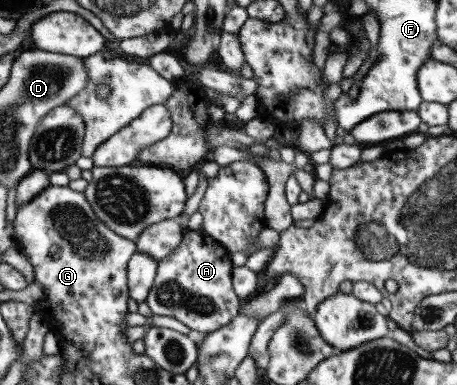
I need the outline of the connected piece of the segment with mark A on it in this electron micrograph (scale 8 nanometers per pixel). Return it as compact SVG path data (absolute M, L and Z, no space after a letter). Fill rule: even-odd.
M183 230L179 245L156 262L153 284L144 301L151 314L179 320L189 330L203 334L225 326L241 306L241 300L233 293L229 259L229 253L201 230Z

